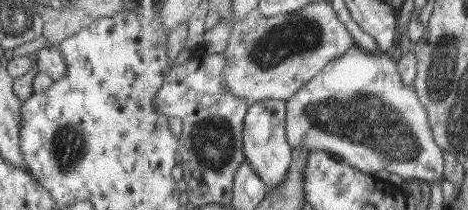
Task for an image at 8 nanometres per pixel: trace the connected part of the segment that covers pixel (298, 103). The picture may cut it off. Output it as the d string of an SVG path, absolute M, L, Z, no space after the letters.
M356 45L350 52L342 57L335 59L327 68L314 80L309 81L297 94L289 100L289 138L291 143L296 148L302 146L310 147L313 151L328 150L336 156L344 159L348 163L363 169L365 172L376 175L377 171L387 169L390 172L397 173L402 176L406 181L413 180L428 180L430 183L437 182L438 180L446 179L446 151L445 147L440 145L438 138L436 138L435 129L431 122L431 115L422 101L421 95L417 91L416 84L410 85L405 82L403 73L399 66L399 59L395 52L388 53L384 50L371 51L366 47Z

